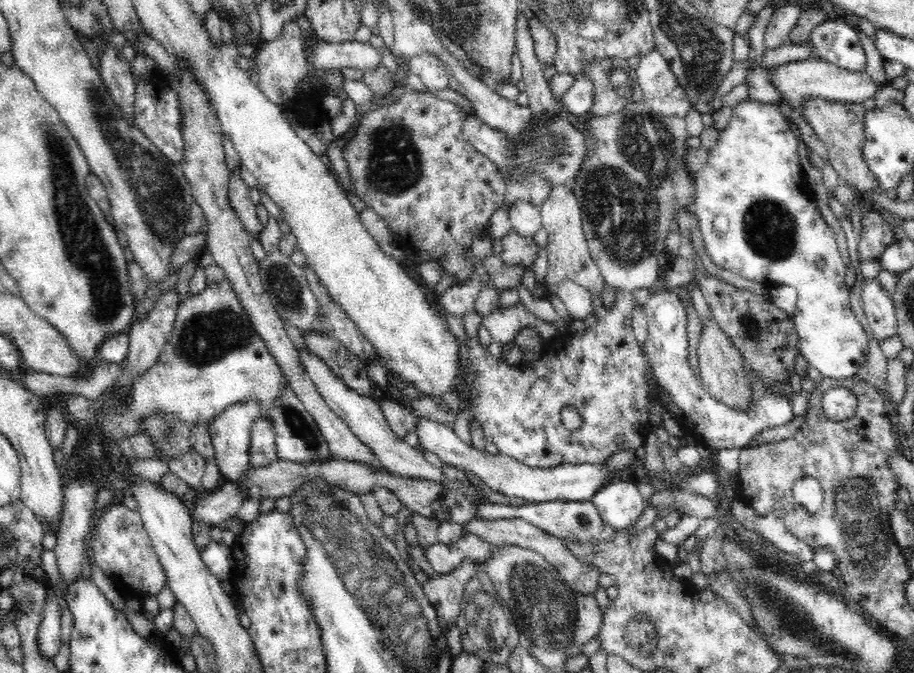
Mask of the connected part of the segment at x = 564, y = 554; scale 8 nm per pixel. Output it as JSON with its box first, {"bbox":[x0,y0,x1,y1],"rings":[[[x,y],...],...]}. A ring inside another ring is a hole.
{"bbox":[463,518,600,594],"rings":[[[504,518],[499,520],[475,519],[463,526],[463,535],[476,534],[479,538],[490,542],[490,545],[522,545],[524,548],[534,549],[542,553],[550,564],[555,565],[556,570],[560,572],[568,587],[576,594],[594,594],[598,590],[598,577],[600,571],[593,570],[592,565],[582,562],[574,553],[568,550],[566,543],[562,540],[547,534],[544,530],[537,528],[523,520],[522,518]]]}

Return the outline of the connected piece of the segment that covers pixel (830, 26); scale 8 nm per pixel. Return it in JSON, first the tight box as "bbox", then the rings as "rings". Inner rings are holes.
{"bbox":[804,17,867,74],"rings":[[[843,17],[818,24],[804,45],[814,49],[814,59],[835,64],[854,74],[866,68],[867,55],[860,45],[855,27]]]}

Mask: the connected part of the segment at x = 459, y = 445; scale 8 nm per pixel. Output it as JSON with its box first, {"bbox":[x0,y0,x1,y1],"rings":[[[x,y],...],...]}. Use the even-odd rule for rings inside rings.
{"bbox":[416,418,614,503],"rings":[[[421,418],[416,426],[419,447],[430,451],[442,462],[442,465],[458,469],[460,476],[464,473],[476,476],[488,488],[507,497],[522,498],[530,503],[547,501],[588,501],[604,486],[612,482],[614,474],[608,471],[606,464],[559,465],[552,468],[529,468],[518,460],[504,454],[489,454],[476,450],[472,445],[463,442],[454,433],[454,429],[430,419]]]}

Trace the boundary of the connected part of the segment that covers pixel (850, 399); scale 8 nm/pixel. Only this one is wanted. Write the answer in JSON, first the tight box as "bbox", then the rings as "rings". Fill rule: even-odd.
{"bbox":[820,387,857,423],"rings":[[[847,387],[826,390],[820,402],[821,414],[836,423],[849,419],[857,409],[857,398]]]}

